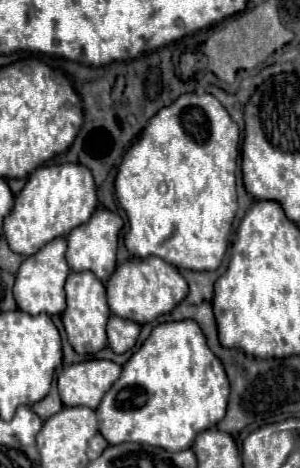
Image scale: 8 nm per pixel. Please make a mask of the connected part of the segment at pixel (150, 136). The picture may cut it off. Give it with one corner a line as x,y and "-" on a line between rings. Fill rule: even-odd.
182,94
172,106
162,108
152,120
150,124
144,128
140,140
126,152
118,174
116,174
116,196
120,206
124,208
126,216
128,216
128,234
126,234
126,248
130,254
134,254
136,258
148,258
152,254
164,258
166,262
172,262
178,268
188,268
188,270
216,270
226,254
226,246
228,246
228,234
230,234
230,226
234,220
234,214
238,210
238,202
236,202
236,184
234,184
234,170
236,170
236,158
238,158
238,140
240,140
240,132
238,126
232,122
232,118
228,116
226,108
212,96
212,94

